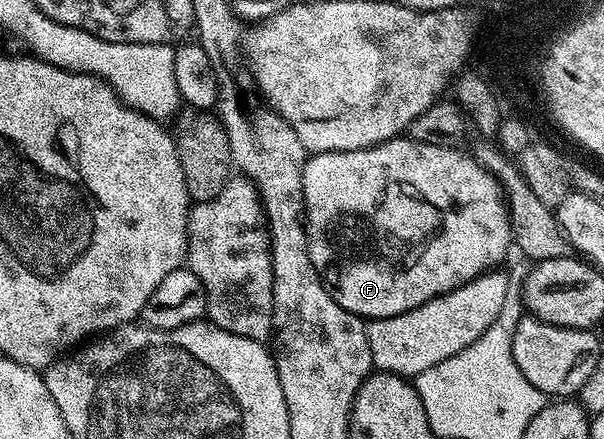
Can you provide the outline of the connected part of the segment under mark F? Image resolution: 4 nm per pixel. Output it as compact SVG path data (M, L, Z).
M396 138L387 140L383 144L376 144L374 148L358 148L355 152L316 152L308 155L307 165L303 167L303 210L305 213L305 227L307 230L307 245L309 246L309 258L313 262L313 266L317 270L320 280L327 285L327 292L333 298L333 302L337 302L345 310L349 310L355 316L362 316L367 320L380 320L381 318L389 318L401 314L405 310L413 310L417 306L421 306L425 302L429 302L438 296L444 296L447 292L451 292L455 288L459 288L462 284L467 284L483 273L494 269L496 266L502 265L507 259L507 251L513 243L511 238L511 223L507 217L507 206L502 189L499 187L498 181L475 159L469 156L462 156L455 149L455 146L445 144L426 144L425 142L416 142L410 138Z

